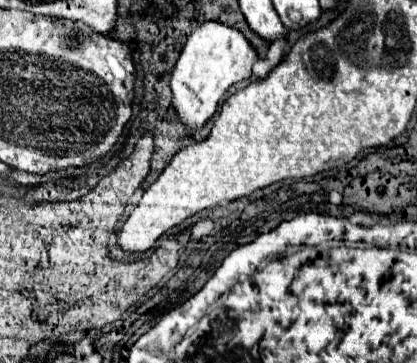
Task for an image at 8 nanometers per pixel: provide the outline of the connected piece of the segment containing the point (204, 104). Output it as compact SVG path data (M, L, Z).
M205 22L185 42L173 70L171 70L171 106L177 120L187 130L199 130L215 114L223 94L237 82L251 76L251 66L257 60L257 52L247 38L221 22Z

